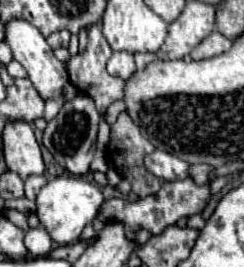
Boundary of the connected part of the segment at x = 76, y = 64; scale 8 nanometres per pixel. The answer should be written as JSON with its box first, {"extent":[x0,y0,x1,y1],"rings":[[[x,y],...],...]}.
{"extent":[69,23,125,115],"rings":[[[97,23],[89,29],[89,43],[85,53],[69,59],[71,83],[95,101],[101,115],[113,101],[123,99],[125,89],[125,81],[111,77],[105,69],[111,53],[113,51],[101,33],[101,25]]]}

